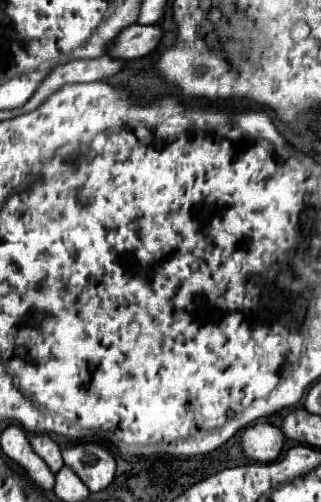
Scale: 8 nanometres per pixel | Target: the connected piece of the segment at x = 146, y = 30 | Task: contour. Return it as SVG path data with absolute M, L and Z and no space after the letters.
M133 24L133 26L125 28L115 38L113 46L109 48L109 54L113 58L121 58L121 60L141 58L141 56L147 56L149 52L153 52L157 48L157 44L159 44L161 38L163 38L161 26Z

